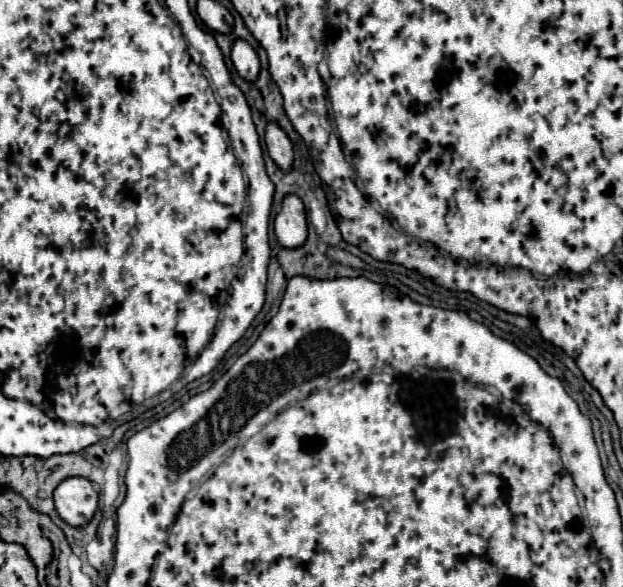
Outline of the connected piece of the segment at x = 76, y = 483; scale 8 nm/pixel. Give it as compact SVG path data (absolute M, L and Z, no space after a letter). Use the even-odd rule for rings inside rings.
M65 478L55 488L55 508L71 526L85 526L97 510L97 490L87 478Z

